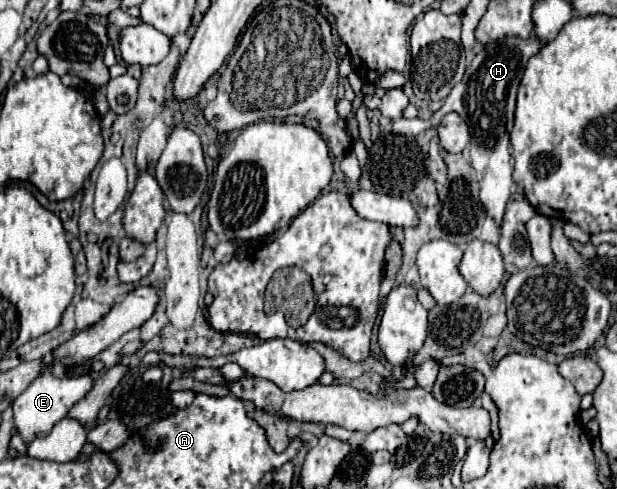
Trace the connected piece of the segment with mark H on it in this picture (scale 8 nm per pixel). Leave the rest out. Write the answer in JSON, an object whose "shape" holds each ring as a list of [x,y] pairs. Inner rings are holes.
{"shape":[[[508,36],[508,38],[500,38],[498,42],[486,44],[482,52],[478,52],[474,60],[468,64],[462,82],[452,88],[452,92],[444,100],[444,106],[436,112],[440,116],[446,112],[458,112],[468,122],[470,136],[472,136],[470,156],[472,156],[472,168],[480,182],[480,200],[488,216],[492,216],[496,224],[502,222],[504,208],[512,194],[512,184],[514,184],[508,126],[510,126],[510,120],[514,118],[516,92],[530,56],[536,54],[540,48],[542,48],[542,42],[536,36],[532,38]]]}

